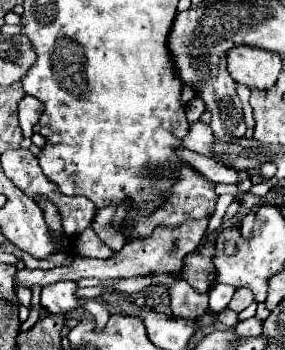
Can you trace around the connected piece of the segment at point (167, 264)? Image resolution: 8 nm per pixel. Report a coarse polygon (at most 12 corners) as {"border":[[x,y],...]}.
{"border":[[205,221],[157,227],[113,259],[75,257],[67,267],[17,271],[31,287],[81,277],[125,279],[179,271]]}

